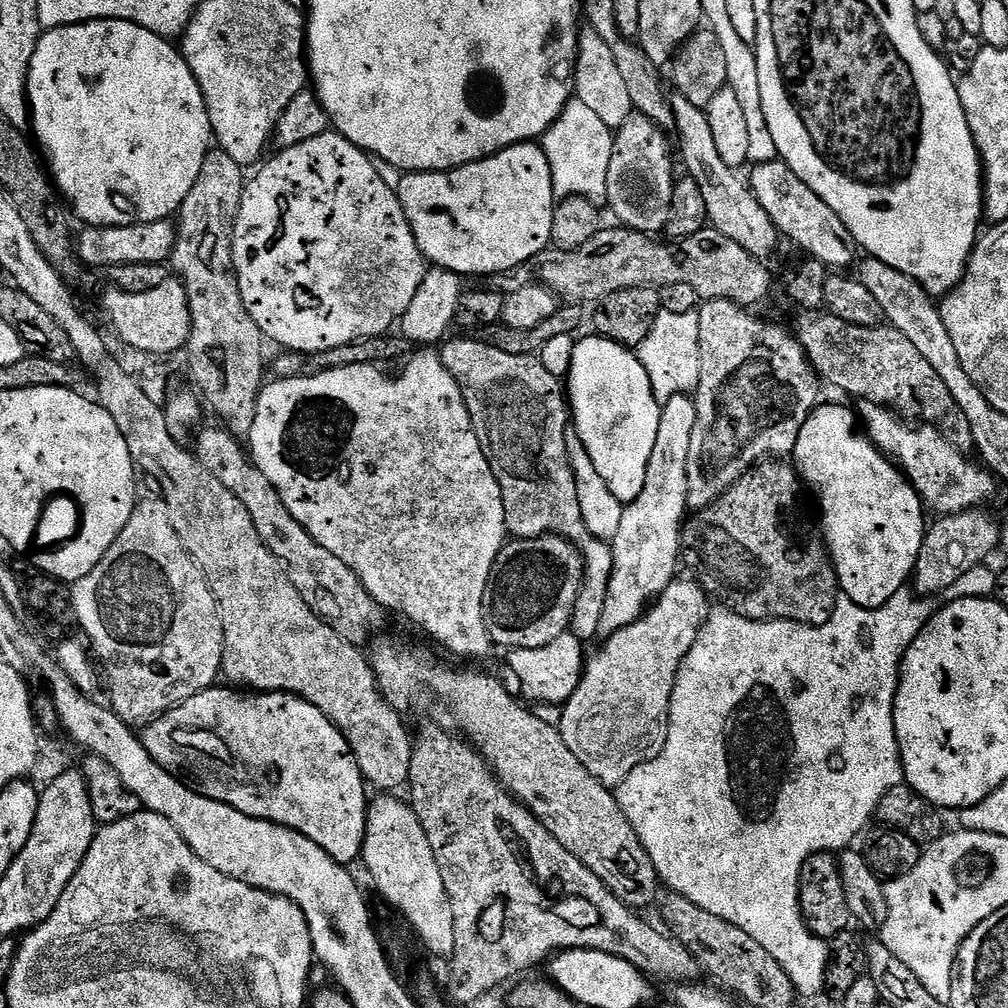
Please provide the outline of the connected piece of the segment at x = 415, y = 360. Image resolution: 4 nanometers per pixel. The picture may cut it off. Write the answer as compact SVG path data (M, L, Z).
M420 350L403 365L404 373L397 380L383 376L374 364L359 364L317 372L314 376L289 375L289 380L265 383L260 390L256 404L254 426L248 435L252 461L270 478L274 490L286 502L286 510L311 534L314 542L326 546L334 558L342 558L354 574L366 586L366 590L389 613L401 612L408 620L413 620L424 632L429 632L444 648L449 648L456 656L488 656L494 645L484 621L484 595L492 577L498 554L509 539L506 526L506 510L502 502L502 490L494 470L478 442L478 434L472 425L466 402L458 382L446 370L439 351Z

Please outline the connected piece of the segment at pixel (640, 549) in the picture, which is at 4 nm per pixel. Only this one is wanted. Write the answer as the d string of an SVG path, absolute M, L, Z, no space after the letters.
M691 395L675 396L663 403L658 422L658 438L654 438L654 454L650 454L650 462L646 466L646 486L642 486L642 494L638 494L638 498L634 498L634 502L625 507L622 526L618 526L618 534L610 542L614 554L614 570L610 578L610 590L606 594L606 607L602 609L601 637L612 636L639 620L656 597L663 594L673 580L677 579L676 563L679 565L682 560L682 525L686 520L684 512L689 511L686 466L690 462L690 438L694 434L695 417L696 401Z

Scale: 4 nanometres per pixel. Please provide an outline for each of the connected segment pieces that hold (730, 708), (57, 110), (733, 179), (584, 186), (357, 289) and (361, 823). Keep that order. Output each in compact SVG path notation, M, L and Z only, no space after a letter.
M901 590L897 596L890 598L888 604L883 604L880 608L863 608L850 599L841 598L836 601L836 609L832 617L828 619L828 623L819 626L813 626L811 624L791 624L788 620L748 620L736 612L729 612L727 610L719 610L720 612L713 611L702 626L702 630L698 634L694 646L690 646L690 650L686 654L686 658L682 662L682 666L676 675L674 694L670 698L668 741L666 742L666 746L662 746L662 754L658 754L658 758L654 758L642 766L630 770L628 777L618 785L614 792L616 801L620 804L620 809L626 814L630 826L634 826L634 834L638 834L638 838L642 842L646 854L650 854L650 862L654 862L654 870L660 876L661 885L667 886L671 891L677 892L679 896L685 896L687 900L694 902L694 906L698 906L702 910L710 910L710 914L718 914L718 918L722 918L726 922L738 926L738 930L746 930L746 934L750 934L750 938L754 938L754 942L758 942L758 946L762 946L762 950L766 950L766 954L770 954L770 958L774 958L774 962L778 962L778 966L782 966L782 970L786 970L790 982L796 987L796 991L801 997L821 995L824 992L824 979L826 978L826 966L828 965L827 943L821 940L819 936L815 936L808 929L808 923L804 921L804 915L800 912L800 871L802 870L802 866L806 862L806 858L810 858L816 852L836 854L841 850L847 849L851 845L848 843L860 831L863 833L869 827L869 825L867 826L868 819L871 818L872 820L877 815L877 808L882 802L883 796L888 791L894 790L895 787L905 783L904 764L900 760L900 747L896 741L896 727L894 726L894 702L896 701L896 688L900 684L900 664L904 661L904 652L912 645L914 638L918 638L918 634L928 625L929 620L934 615L934 607L932 608L933 601L931 599L917 598L915 595L912 596L907 596L907 591Z
M87 20L85 24L71 24L65 28L50 28L41 35L36 43L32 61L28 67L28 103L30 105L30 124L36 127L35 139L40 139L39 147L44 147L43 155L48 155L50 176L59 193L70 205L77 221L97 228L121 228L131 224L149 224L175 217L180 211L186 194L198 182L202 166L214 144L212 123L202 90L185 62L175 43L165 37L154 34L129 20Z
M676 94L671 97L675 135L680 135L678 156L684 159L684 168L689 172L691 181L702 190L702 202L706 202L708 224L716 228L730 242L738 242L742 250L746 250L757 258L768 258L768 255L782 243L780 231L777 230L770 214L762 210L758 198L752 193L749 181L740 177L735 168L726 166L718 154L717 143L714 142L713 131L710 130L707 111L694 106L684 96Z
M575 98L568 101L560 117L546 129L542 137L557 201L564 201L570 196L580 196L597 206L607 201L606 174L610 174L613 139L613 129L600 121L582 101Z
M335 130L318 134L318 138L310 138L310 142L290 146L275 154L277 156L273 160L265 159L259 165L260 173L253 180L251 177L245 183L232 235L232 264L236 267L242 302L250 318L254 318L254 322L260 327L265 338L289 348L287 351L292 354L334 350L334 346L346 346L353 344L355 340L391 333L394 325L406 314L414 294L418 294L418 286L422 286L422 278L426 271L424 255L420 253L418 242L414 238L411 226L408 225L397 189L386 186L386 182L378 178L378 170L374 170L372 156L369 153L354 146Z
M213 686L199 692L197 696L192 696L184 704L179 704L177 708L172 708L169 712L165 712L162 716L157 716L151 724L143 729L142 739L146 750L164 769L172 776L177 776L183 780L189 788L200 793L200 795L222 802L226 806L234 806L234 810L238 810L242 814L246 814L250 818L258 818L259 820L269 820L275 824L281 824L287 828L295 828L306 838L310 838L312 842L316 842L338 863L345 866L351 865L351 860L359 861L364 844L364 832L367 830L367 816L369 808L369 797L364 797L364 788L366 789L366 781L364 775L360 772L360 767L356 761L356 755L352 753L352 748L348 744L348 740L344 737L339 728L333 724L330 718L326 718L326 714L322 714L322 710L318 710L318 706L314 706L310 702L300 699L299 696L293 696L286 692L270 692L267 694L249 694L247 691L237 691L235 687L220 688L221 686Z

